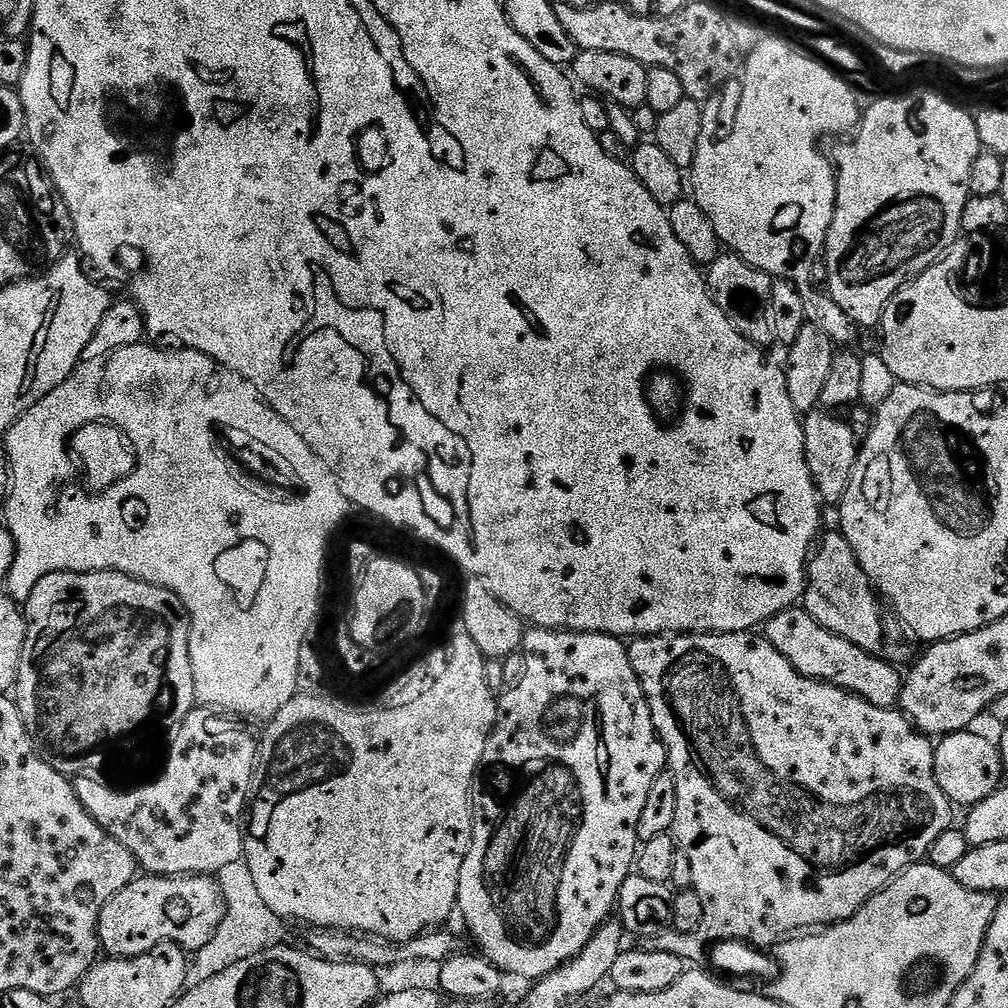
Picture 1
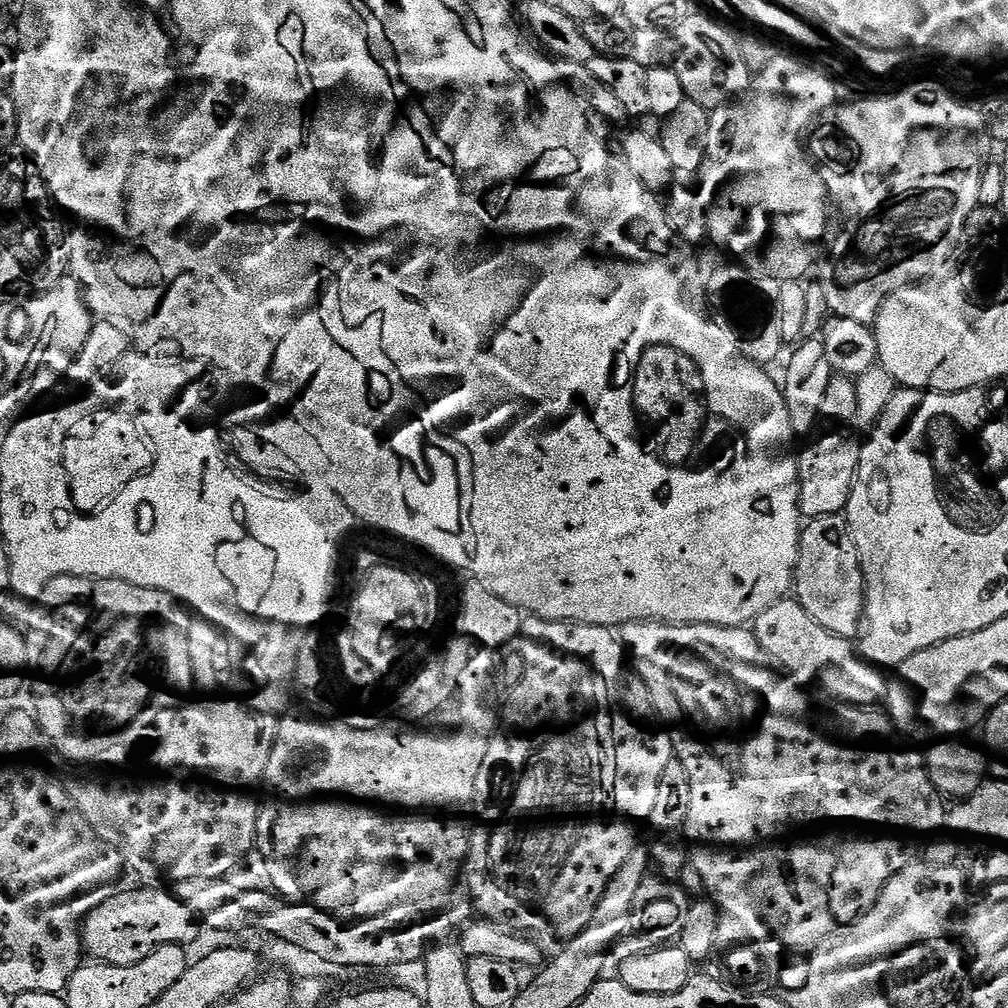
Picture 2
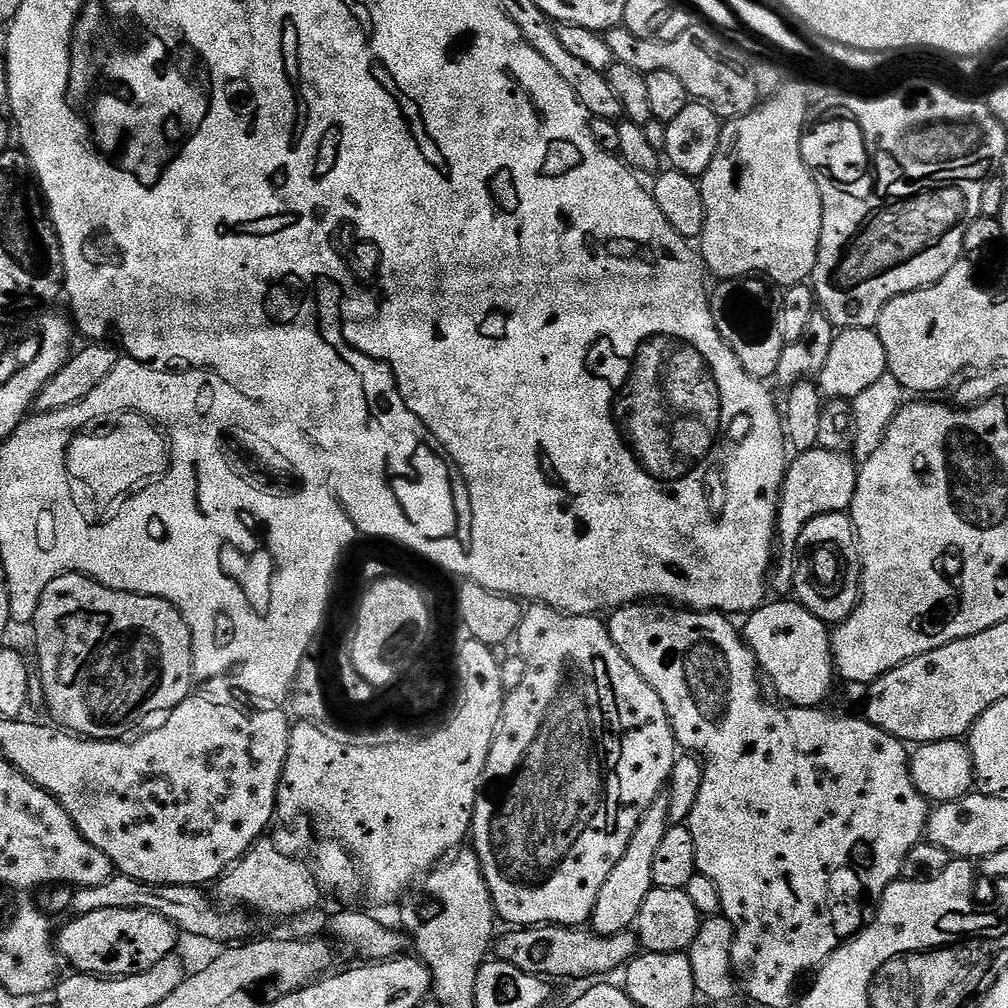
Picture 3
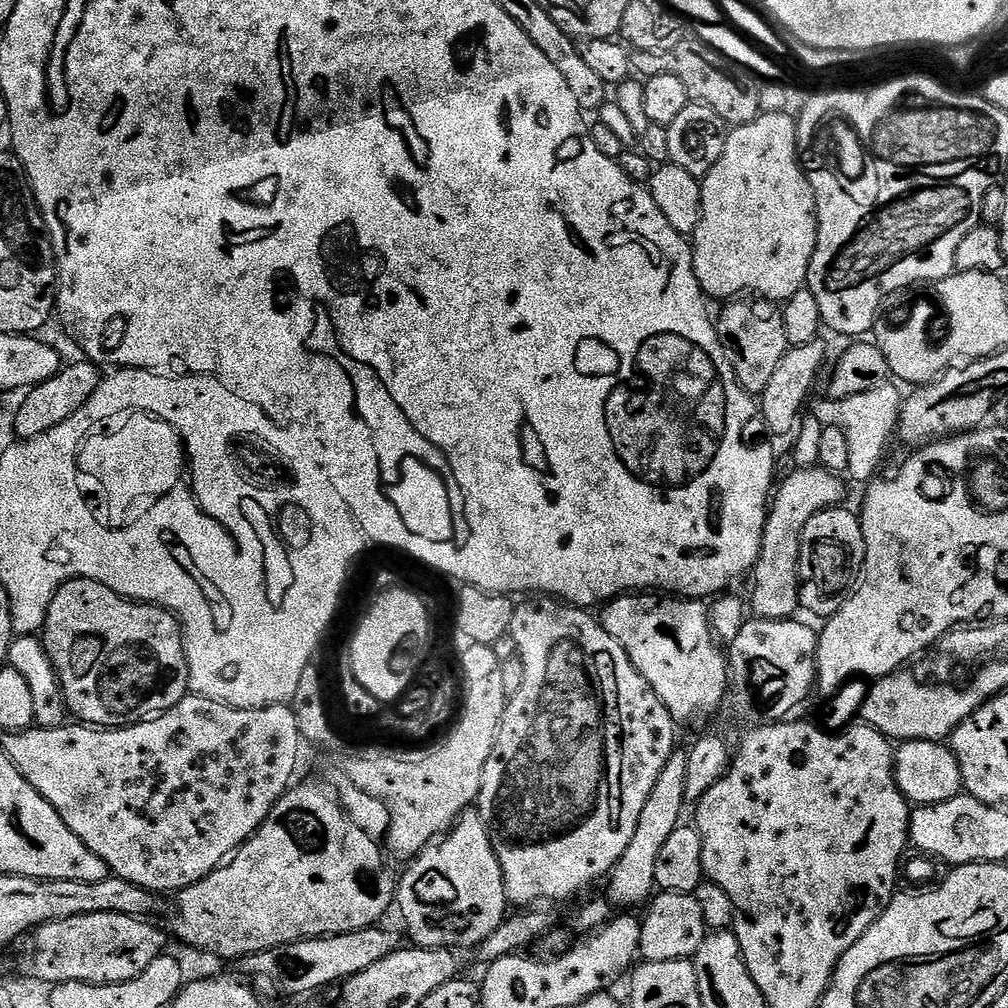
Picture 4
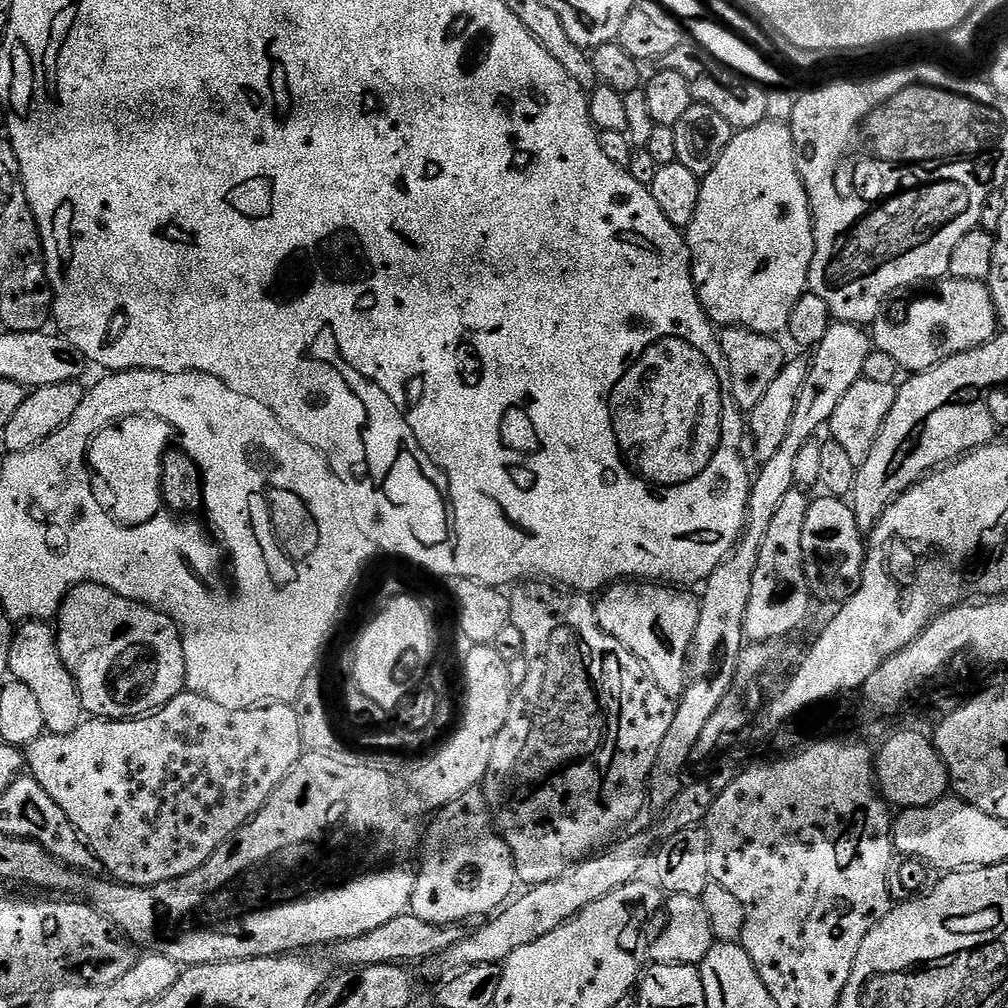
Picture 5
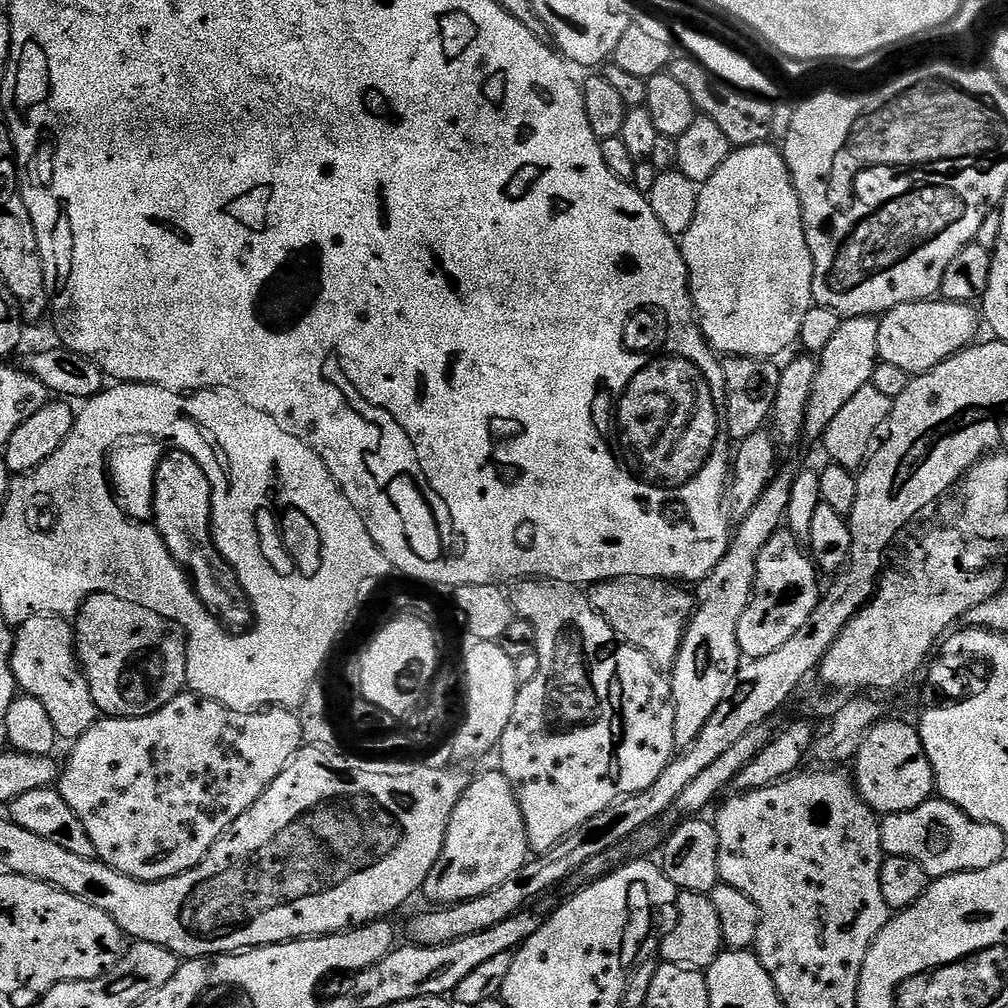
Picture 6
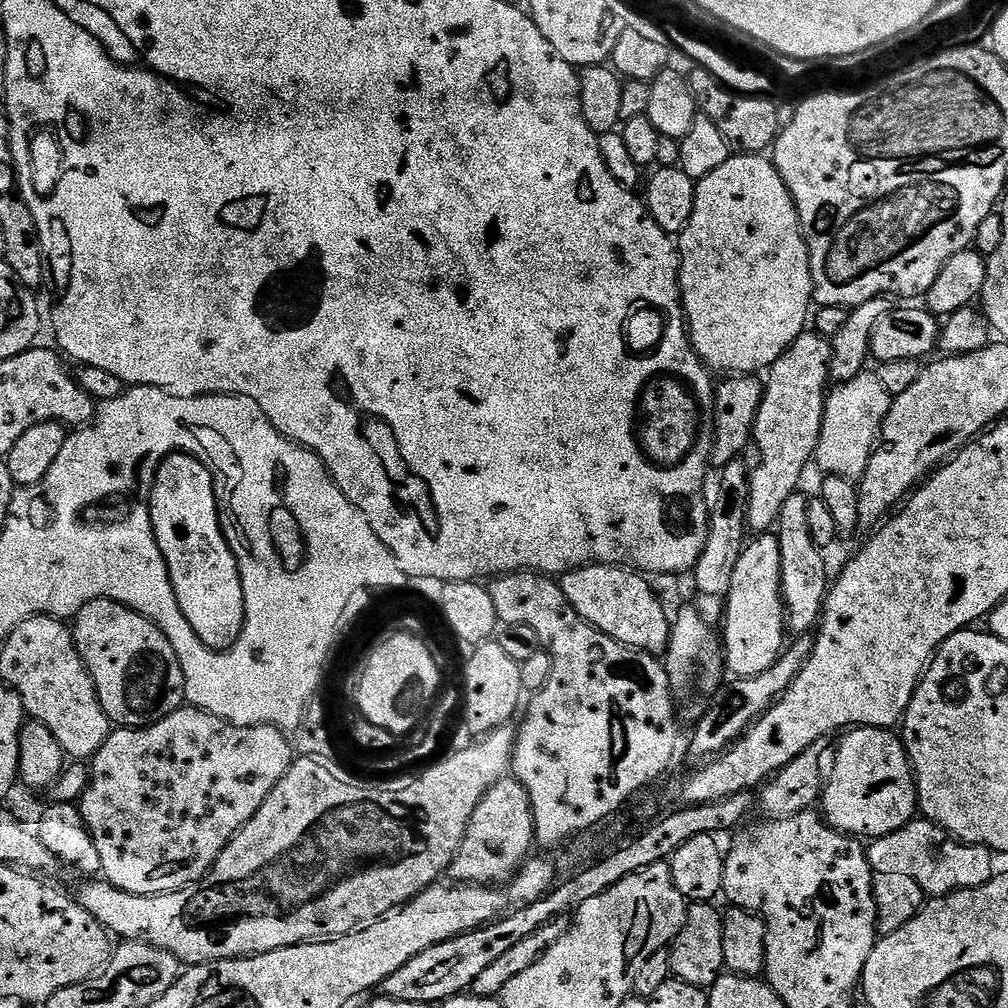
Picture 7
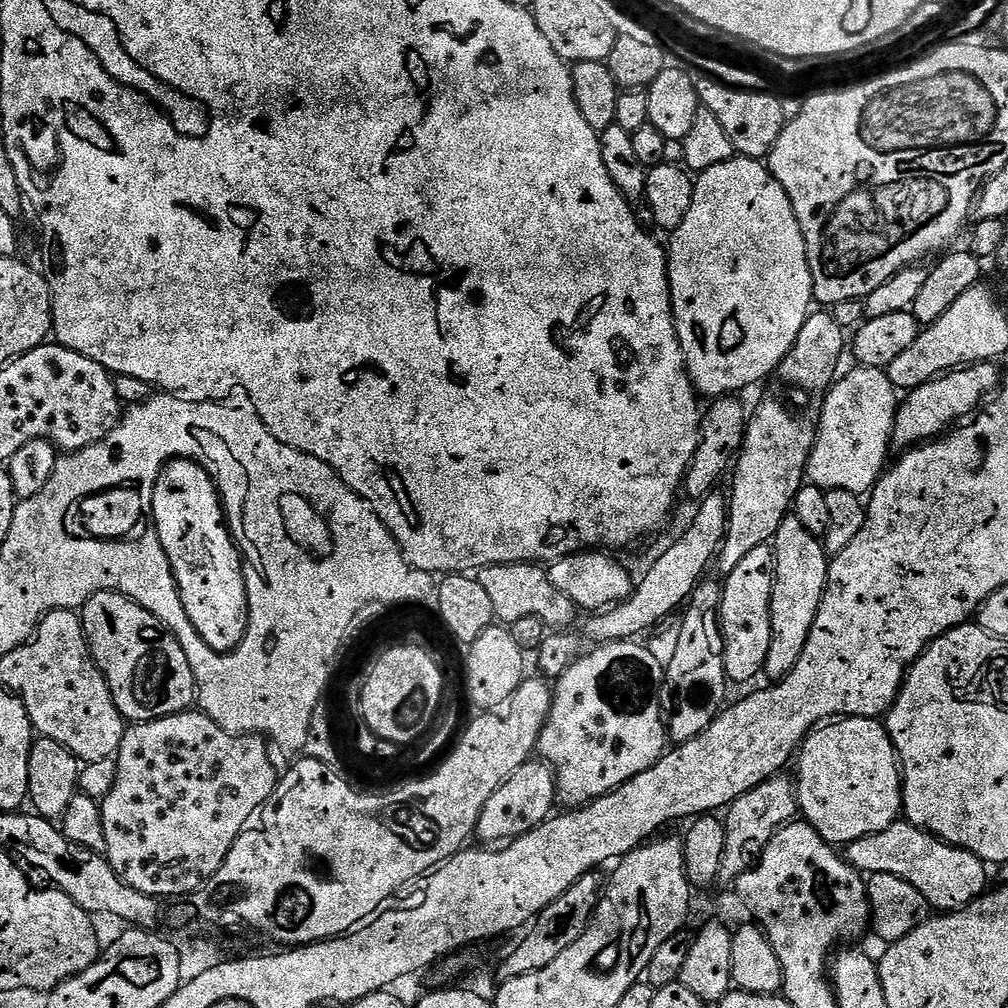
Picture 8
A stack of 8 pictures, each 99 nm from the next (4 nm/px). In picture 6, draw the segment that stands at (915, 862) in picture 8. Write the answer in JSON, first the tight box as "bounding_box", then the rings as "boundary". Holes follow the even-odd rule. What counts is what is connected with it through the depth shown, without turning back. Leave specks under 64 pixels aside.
{"bounding_box":[880,798,1006,878],"boundary":[[[942,798],[927,800],[925,804],[909,812],[884,816],[880,825],[880,846],[883,855],[888,858],[913,860],[918,866],[922,866],[922,870],[929,878],[959,876],[962,872],[984,872],[1005,859],[1004,840],[1006,840],[1005,833],[999,828],[989,828],[981,821],[972,820],[961,812],[957,805],[947,804]]]}

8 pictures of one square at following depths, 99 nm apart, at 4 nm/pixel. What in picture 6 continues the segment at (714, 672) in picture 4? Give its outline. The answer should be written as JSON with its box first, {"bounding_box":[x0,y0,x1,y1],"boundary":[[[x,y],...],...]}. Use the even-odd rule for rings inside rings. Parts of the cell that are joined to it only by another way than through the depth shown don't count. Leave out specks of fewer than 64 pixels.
{"bounding_box":[586,576,686,670],"boundary":[[[621,576],[619,580],[602,580],[587,589],[586,599],[588,605],[600,615],[617,637],[623,638],[633,648],[645,652],[653,664],[661,670],[671,669],[676,662],[676,655],[680,649],[680,642],[684,637],[686,627],[686,608],[680,605],[679,587],[662,580],[647,580],[641,576]]]}

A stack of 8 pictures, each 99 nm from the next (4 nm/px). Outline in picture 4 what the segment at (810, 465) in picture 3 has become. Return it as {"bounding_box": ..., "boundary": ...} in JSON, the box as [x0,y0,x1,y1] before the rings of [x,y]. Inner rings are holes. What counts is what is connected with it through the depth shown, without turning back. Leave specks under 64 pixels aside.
{"bounding_box":[750,466,845,620],"boundary":[[[819,466],[796,468],[784,481],[782,480],[779,481],[778,487],[771,497],[758,562],[750,576],[750,581],[752,580],[750,608],[751,611],[752,608],[756,611],[753,613],[761,620],[790,620],[801,611],[800,547],[802,546],[802,530],[806,530],[806,522],[810,522],[810,518],[814,518],[814,514],[845,503],[845,481],[837,473],[828,472],[825,468]]]}

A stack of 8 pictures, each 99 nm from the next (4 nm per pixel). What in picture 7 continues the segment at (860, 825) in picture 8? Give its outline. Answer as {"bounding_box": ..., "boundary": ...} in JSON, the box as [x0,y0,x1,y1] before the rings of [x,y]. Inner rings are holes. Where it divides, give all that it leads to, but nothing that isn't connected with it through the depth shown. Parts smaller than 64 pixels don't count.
{"bounding_box":[822,726,918,838],"boundary":[[[863,726],[845,731],[840,738],[822,789],[824,819],[857,838],[885,836],[909,824],[918,812],[918,789],[903,739],[887,728]]]}

